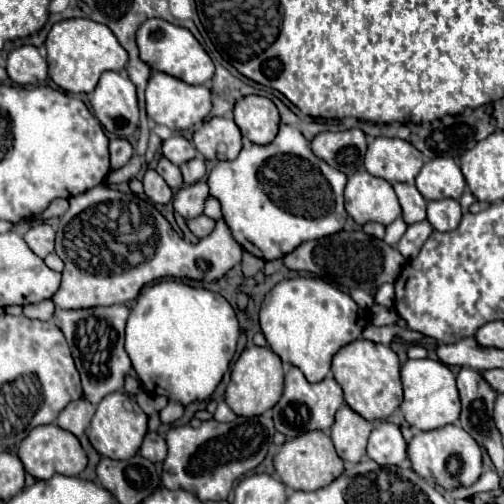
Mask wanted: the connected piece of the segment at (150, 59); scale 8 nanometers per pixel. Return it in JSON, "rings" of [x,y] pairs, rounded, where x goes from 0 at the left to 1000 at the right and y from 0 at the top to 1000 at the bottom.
{"rings":[[[292,38],[272,62],[272,89],[276,89],[276,109],[280,117],[304,137],[304,141],[323,141],[331,149],[343,149],[375,169],[403,169],[411,165],[423,145],[427,129],[419,113],[407,105],[399,85],[379,69],[375,58],[343,50],[323,38]]]}

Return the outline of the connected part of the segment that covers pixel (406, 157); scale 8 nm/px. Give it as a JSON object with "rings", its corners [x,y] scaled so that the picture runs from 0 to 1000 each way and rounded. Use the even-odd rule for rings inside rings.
{"rings":[[[744,272],[724,308],[724,335],[772,363],[819,363],[839,331],[839,308],[815,284],[788,272]]]}

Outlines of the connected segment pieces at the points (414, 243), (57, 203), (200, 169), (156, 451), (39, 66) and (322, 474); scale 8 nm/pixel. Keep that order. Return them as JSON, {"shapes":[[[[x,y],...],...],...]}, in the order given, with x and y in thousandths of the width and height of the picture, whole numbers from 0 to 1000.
{"shapes":[[[[831,438],[831,442],[819,442],[808,450],[804,466],[796,470],[788,494],[792,502],[804,510],[804,514],[823,514],[823,506],[831,506],[839,482],[851,474],[859,450],[851,438]]],[[[109,395],[93,419],[85,423],[85,435],[101,435],[101,431],[121,431],[129,419],[137,415],[137,395]]],[[[387,312],[371,323],[359,327],[359,343],[363,343],[363,359],[367,367],[383,367],[391,359],[399,359],[407,351],[407,315],[403,312]]],[[[292,859],[284,883],[280,883],[280,895],[276,895],[288,911],[304,915],[304,919],[319,919],[331,903],[331,883],[327,883],[327,871],[315,863],[315,859]]],[[[46,89],[18,105],[14,145],[38,169],[73,169],[93,157],[93,121],[73,93]]],[[[605,855],[577,875],[565,875],[542,907],[542,927],[558,954],[585,974],[625,974],[649,966],[681,938],[681,915],[665,899],[657,867],[641,855]]]]}

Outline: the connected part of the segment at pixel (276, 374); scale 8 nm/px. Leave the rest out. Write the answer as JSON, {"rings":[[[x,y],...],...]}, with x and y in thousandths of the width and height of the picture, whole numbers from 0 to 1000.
{"rings":[[[490,688],[462,724],[458,756],[446,776],[446,800],[466,815],[466,823],[506,827],[538,808],[558,792],[562,780],[562,728],[554,704],[546,704],[534,688]]]}

